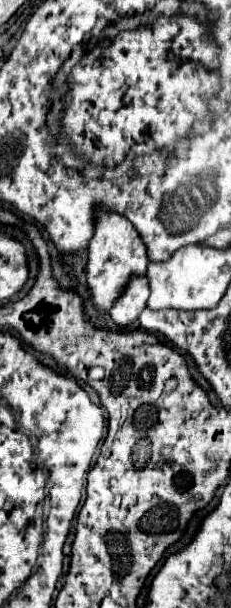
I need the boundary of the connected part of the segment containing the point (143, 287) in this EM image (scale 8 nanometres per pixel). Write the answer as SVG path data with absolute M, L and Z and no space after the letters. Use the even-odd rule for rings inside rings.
M145 276L133 280L133 284L129 284L129 288L125 290L125 296L121 296L121 300L115 300L113 308L111 308L111 318L117 326L127 328L129 324L137 322L139 314L145 310L149 298L149 284L145 280Z

